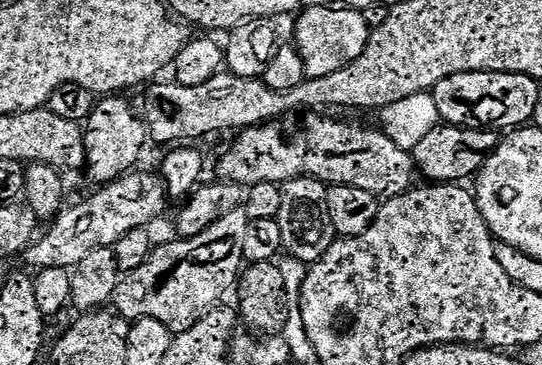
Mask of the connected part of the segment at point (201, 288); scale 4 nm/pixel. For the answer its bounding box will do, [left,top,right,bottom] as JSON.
[112,208,249,335]

